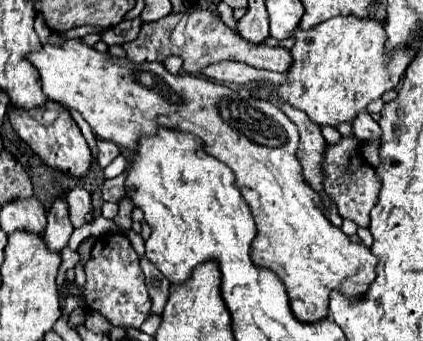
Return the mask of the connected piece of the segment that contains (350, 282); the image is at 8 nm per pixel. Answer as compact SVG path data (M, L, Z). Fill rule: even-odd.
M51 31L49 41L41 51L27 55L31 65L39 71L43 93L69 109L75 109L91 125L93 133L105 141L113 141L119 147L133 149L141 135L153 135L159 127L171 127L189 131L201 137L205 151L225 163L237 179L247 207L251 209L257 225L257 237L253 241L253 263L271 269L285 285L291 311L301 323L317 323L327 317L327 303L331 291L339 291L345 297L357 301L375 279L377 257L361 243L351 241L339 227L333 227L325 215L319 195L305 183L303 169L297 159L299 133L297 125L271 101L265 99L241 99L237 91L221 83L195 75L173 75L161 63L129 63L127 57L115 59L109 53L99 53L85 45L81 39L63 39L63 33ZM233 119L233 127L225 121Z

